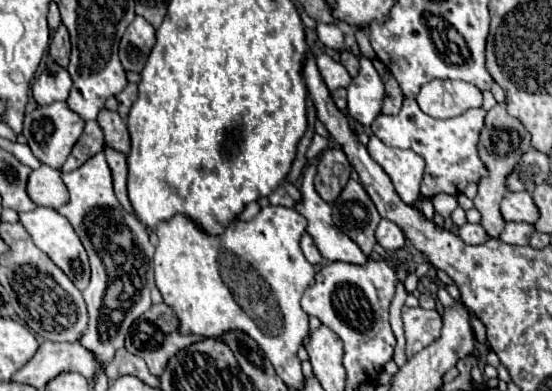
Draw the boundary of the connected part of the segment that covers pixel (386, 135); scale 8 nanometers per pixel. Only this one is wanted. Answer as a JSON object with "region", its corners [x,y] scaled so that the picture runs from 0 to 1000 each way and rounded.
{"region":[[[730,253],[730,274],[723,294],[687,294],[672,315],[672,335],[705,376],[745,381],[770,412],[770,442],[763,463],[763,499],[781,509],[795,494],[832,499],[850,468],[868,468],[886,448],[882,422],[871,412],[864,391],[864,366],[871,330],[879,325],[879,279],[850,279],[821,304],[784,304],[770,294],[752,253]]]}

